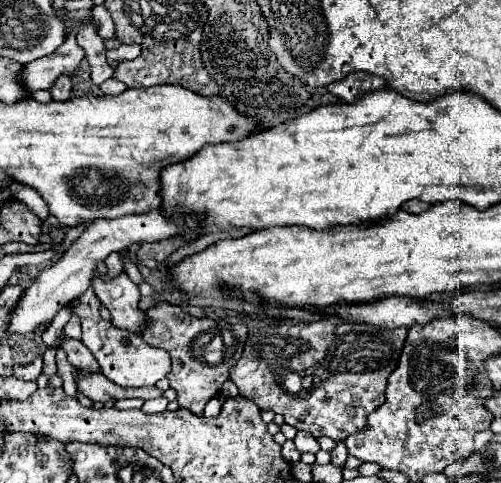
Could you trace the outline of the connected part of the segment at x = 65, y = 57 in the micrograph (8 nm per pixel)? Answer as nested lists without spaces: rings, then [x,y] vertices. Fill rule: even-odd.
[[[79,23],[69,31],[71,34],[67,34],[67,40],[53,54],[23,66],[19,82],[29,94],[37,90],[49,90],[57,76],[71,74],[79,66],[85,56],[85,50],[75,40],[78,31]]]

